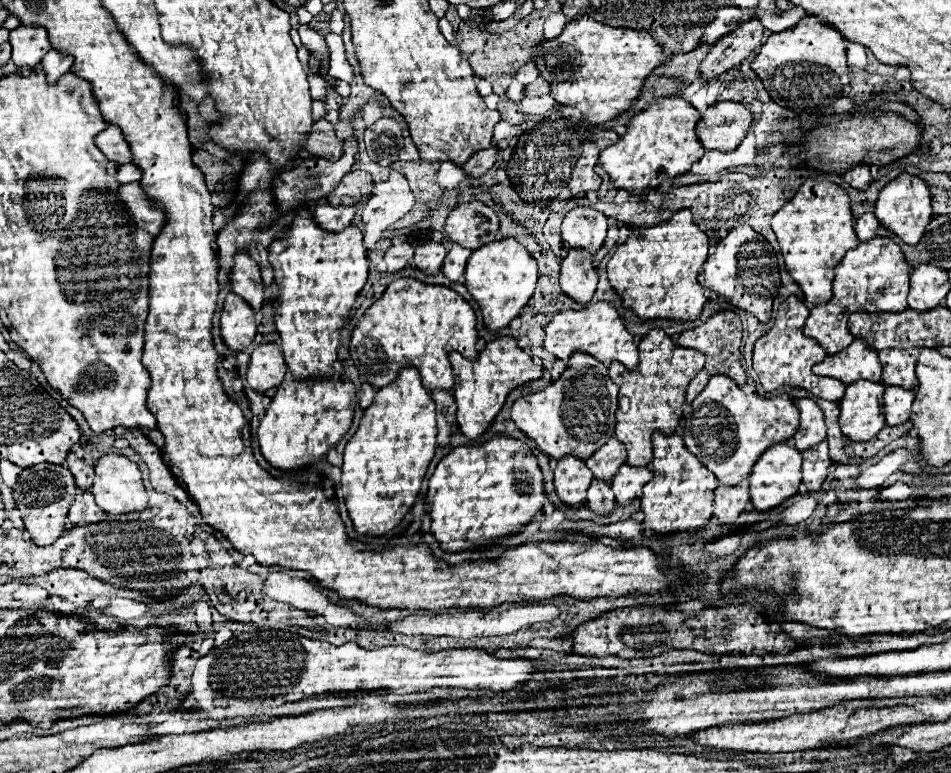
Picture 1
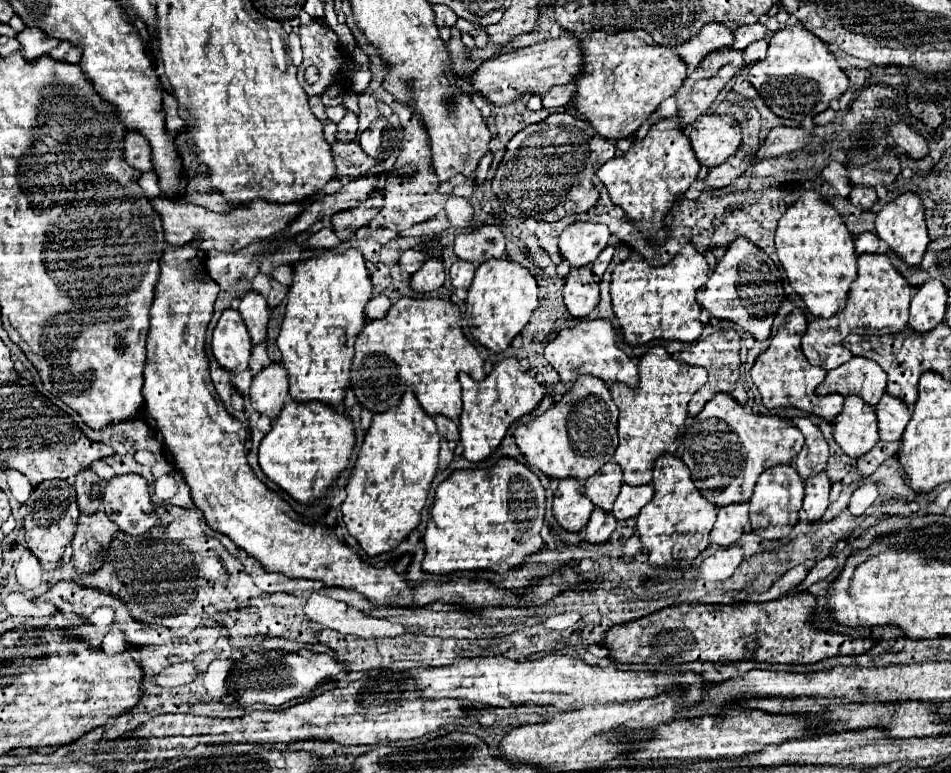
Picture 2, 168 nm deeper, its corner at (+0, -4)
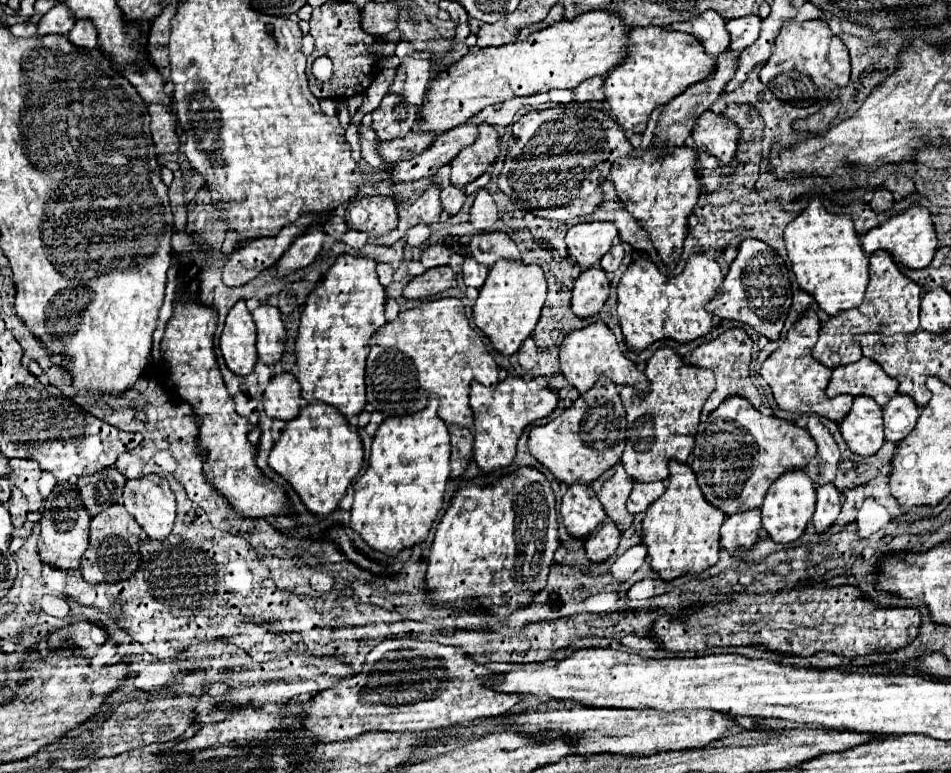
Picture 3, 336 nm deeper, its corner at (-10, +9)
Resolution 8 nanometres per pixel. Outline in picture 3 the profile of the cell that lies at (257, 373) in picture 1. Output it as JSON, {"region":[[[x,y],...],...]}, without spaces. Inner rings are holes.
{"region":[[[291,373],[273,377],[263,395],[263,405],[271,419],[295,419],[301,409],[301,387],[297,379]]]}

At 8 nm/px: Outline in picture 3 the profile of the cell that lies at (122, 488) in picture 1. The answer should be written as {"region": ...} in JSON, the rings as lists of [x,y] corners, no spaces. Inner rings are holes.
{"region":[[[143,475],[141,479],[127,481],[123,489],[123,505],[137,519],[137,523],[143,527],[149,539],[165,541],[167,535],[173,531],[177,509],[175,509],[175,495],[169,489],[167,479],[159,475]]]}

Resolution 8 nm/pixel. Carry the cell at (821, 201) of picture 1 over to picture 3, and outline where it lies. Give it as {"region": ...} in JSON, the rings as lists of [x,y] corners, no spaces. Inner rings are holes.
{"region":[[[813,199],[809,207],[785,227],[785,247],[799,287],[811,293],[829,317],[861,305],[869,283],[869,259],[861,249],[849,217],[831,215],[819,199]]]}

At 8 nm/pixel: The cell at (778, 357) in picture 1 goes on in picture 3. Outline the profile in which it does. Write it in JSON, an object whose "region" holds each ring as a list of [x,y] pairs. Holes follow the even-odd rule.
{"region":[[[809,309],[789,329],[787,339],[779,345],[779,349],[773,351],[765,359],[759,375],[771,387],[779,409],[793,411],[793,413],[813,413],[813,415],[819,415],[819,417],[827,417],[835,423],[841,423],[843,417],[849,413],[849,409],[853,405],[853,397],[851,395],[839,395],[835,399],[827,399],[827,395],[825,395],[825,387],[831,379],[831,371],[811,357],[811,349],[813,349],[813,345],[817,343],[817,337],[819,337],[819,327],[821,327],[821,323],[819,323],[817,313],[813,309]]]}

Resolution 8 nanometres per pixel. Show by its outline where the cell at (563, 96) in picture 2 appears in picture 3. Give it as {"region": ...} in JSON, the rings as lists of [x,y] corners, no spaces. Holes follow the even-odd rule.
{"region":[[[591,77],[587,81],[583,81],[575,91],[577,101],[585,103],[585,101],[605,101],[605,93],[603,93],[603,81],[605,77]]]}

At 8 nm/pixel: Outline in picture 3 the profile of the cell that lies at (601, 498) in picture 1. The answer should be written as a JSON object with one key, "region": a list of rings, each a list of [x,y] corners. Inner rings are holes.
{"region":[[[603,519],[603,523],[585,541],[587,559],[593,563],[607,561],[615,553],[619,539],[621,531],[615,527],[615,523],[611,523],[611,519]]]}

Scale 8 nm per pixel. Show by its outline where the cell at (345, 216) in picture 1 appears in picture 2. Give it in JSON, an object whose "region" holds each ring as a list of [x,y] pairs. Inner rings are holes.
{"region":[[[331,226],[321,228],[319,232],[315,232],[309,238],[309,248],[337,248],[341,244],[341,240],[337,238],[337,234],[333,232]]]}

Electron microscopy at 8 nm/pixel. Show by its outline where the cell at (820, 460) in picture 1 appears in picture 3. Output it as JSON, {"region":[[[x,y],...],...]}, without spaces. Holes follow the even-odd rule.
{"region":[[[833,483],[817,489],[817,509],[813,515],[813,529],[817,535],[825,533],[837,519],[841,509],[841,493]]]}

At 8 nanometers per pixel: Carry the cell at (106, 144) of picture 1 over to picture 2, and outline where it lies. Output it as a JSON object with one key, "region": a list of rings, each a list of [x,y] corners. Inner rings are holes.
{"region":[[[127,132],[123,138],[123,158],[129,166],[141,170],[141,172],[149,172],[153,170],[151,164],[151,148],[149,142],[139,134],[139,132]]]}

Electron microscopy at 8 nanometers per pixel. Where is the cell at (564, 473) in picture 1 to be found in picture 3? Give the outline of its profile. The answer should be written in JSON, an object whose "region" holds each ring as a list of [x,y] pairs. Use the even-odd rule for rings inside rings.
{"region":[[[571,485],[561,501],[561,519],[571,537],[585,541],[605,519],[605,511],[591,487]]]}

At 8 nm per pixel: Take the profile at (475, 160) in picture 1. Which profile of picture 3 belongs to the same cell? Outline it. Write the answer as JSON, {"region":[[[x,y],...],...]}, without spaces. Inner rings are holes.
{"region":[[[447,185],[445,189],[441,189],[441,203],[443,203],[443,213],[447,213],[449,217],[457,215],[459,209],[461,209],[461,205],[465,203],[463,189]]]}

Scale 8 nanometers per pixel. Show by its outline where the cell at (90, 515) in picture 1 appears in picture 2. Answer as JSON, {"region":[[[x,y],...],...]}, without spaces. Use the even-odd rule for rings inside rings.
{"region":[[[103,512],[81,514],[73,536],[73,560],[79,572],[93,572],[101,566],[103,552],[113,540],[117,524],[113,524]]]}

